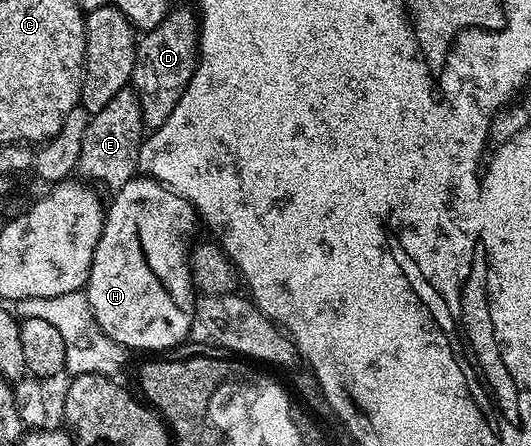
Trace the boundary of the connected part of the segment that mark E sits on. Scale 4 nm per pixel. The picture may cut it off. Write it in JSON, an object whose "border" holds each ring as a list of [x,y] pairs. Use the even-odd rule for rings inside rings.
{"border":[[[132,88],[120,90],[111,96],[111,100],[107,100],[98,114],[90,117],[87,132],[83,132],[83,152],[79,152],[76,173],[82,174],[80,177],[90,183],[102,182],[110,186],[110,191],[115,192],[138,173],[137,157],[146,130],[145,121],[141,119],[137,91]]]}

